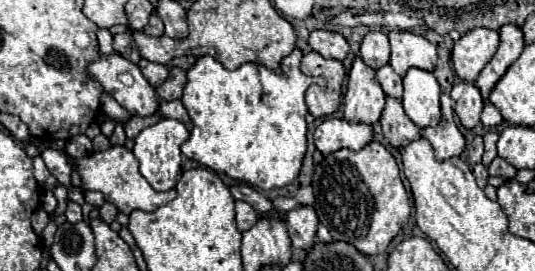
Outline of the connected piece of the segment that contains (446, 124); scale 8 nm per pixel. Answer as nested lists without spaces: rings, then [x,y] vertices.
[[[442,94],[442,118],[436,126],[428,126],[422,134],[430,140],[436,158],[446,160],[452,156],[460,156],[464,150],[464,136],[454,122],[454,100],[448,94]]]

